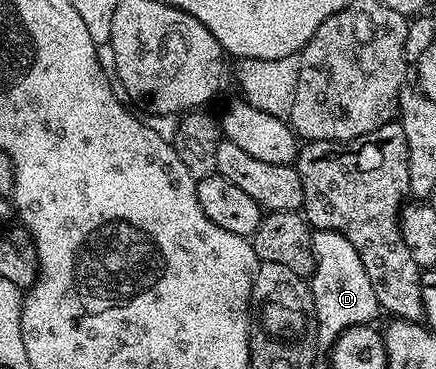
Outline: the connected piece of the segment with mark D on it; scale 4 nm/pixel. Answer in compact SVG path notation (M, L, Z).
M314 231L313 249L315 250L315 270L311 277L313 305L317 311L317 346L321 350L332 349L333 343L351 326L373 324L379 316L375 289L371 287L371 278L363 270L355 246L343 238L343 234Z

